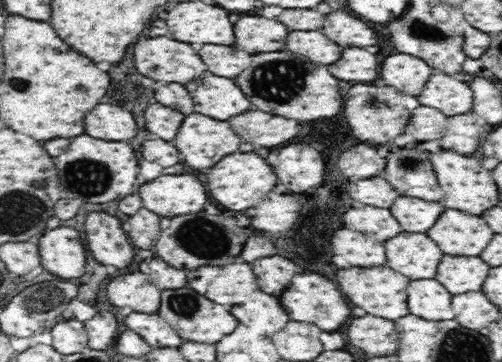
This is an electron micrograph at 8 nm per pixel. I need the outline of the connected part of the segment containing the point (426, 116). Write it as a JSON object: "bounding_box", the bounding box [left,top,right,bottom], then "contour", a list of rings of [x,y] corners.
{"bounding_box":[407,105,447,140],"contour":[[[419,105],[413,110],[407,132],[417,140],[440,140],[445,132],[447,116],[442,111]]]}

